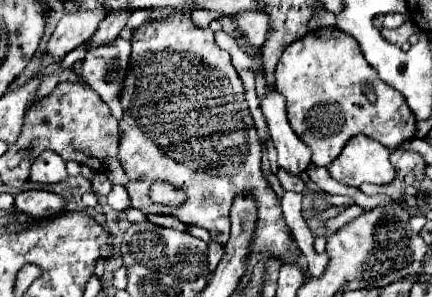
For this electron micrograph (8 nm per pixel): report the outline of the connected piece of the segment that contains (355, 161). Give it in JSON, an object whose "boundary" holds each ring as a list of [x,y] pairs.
{"boundary":[[[363,134],[351,138],[343,152],[329,166],[329,174],[347,186],[359,188],[363,182],[389,184],[395,178],[395,168],[389,162],[391,150]]]}

